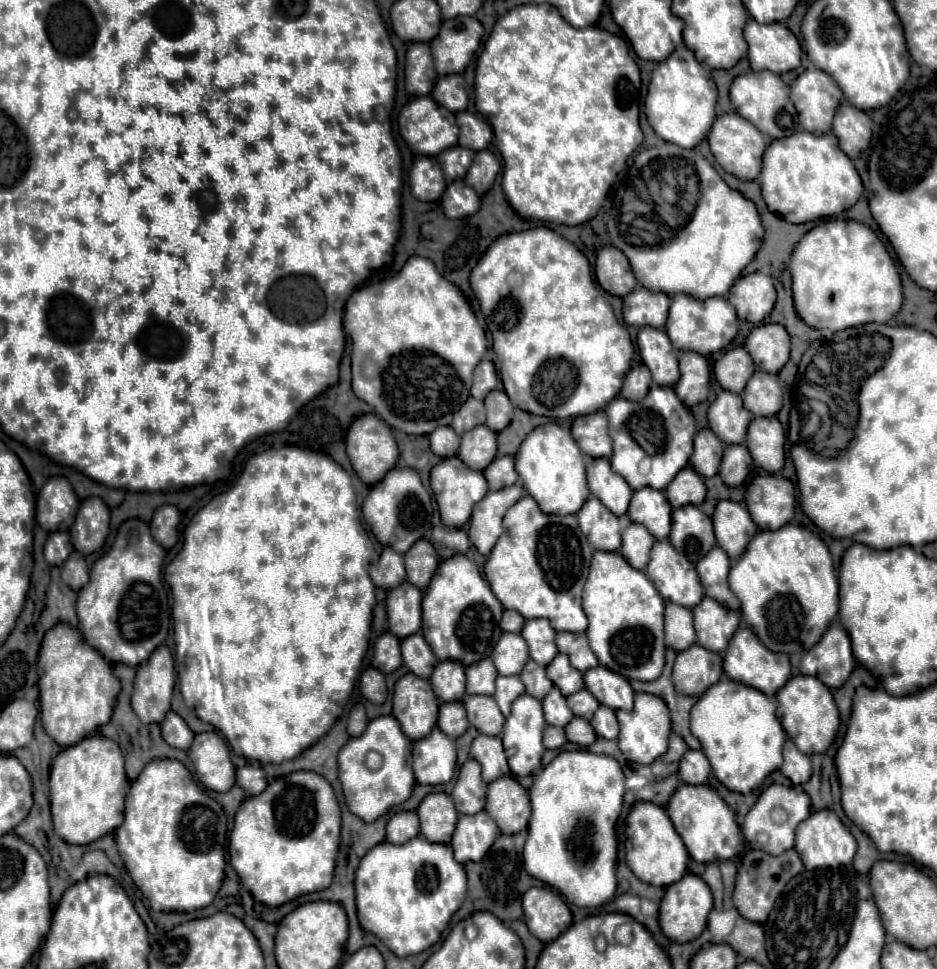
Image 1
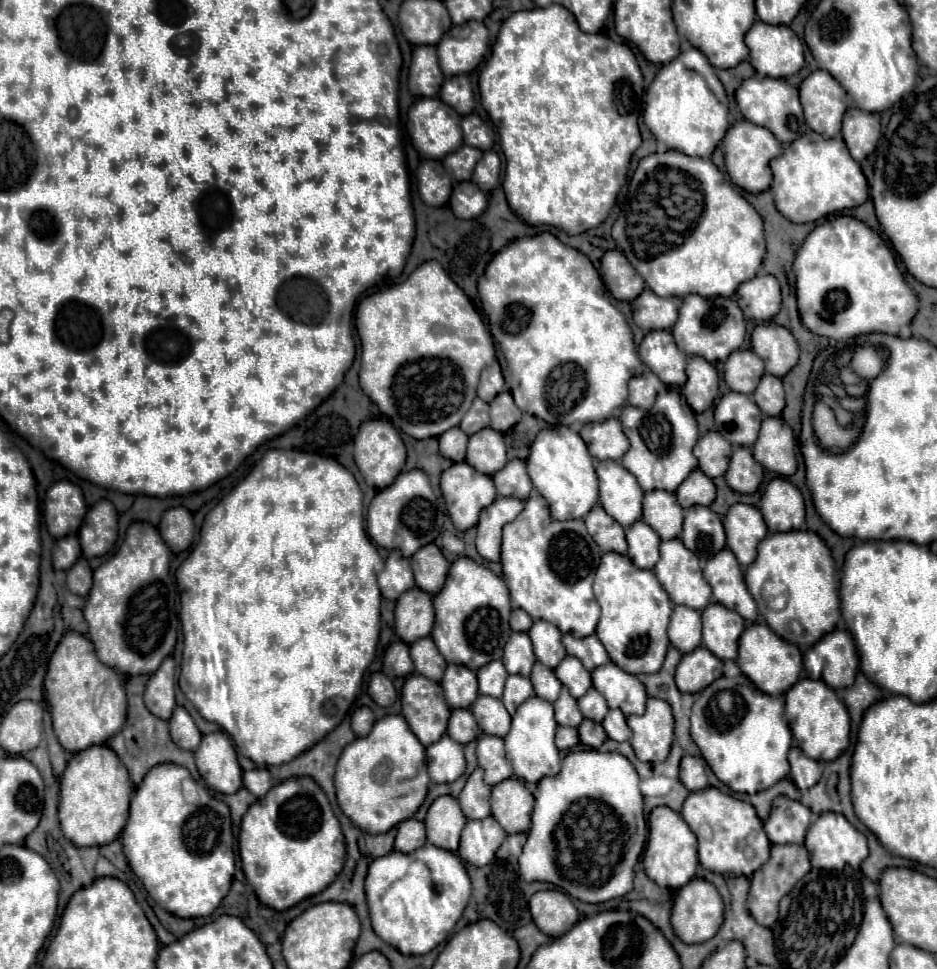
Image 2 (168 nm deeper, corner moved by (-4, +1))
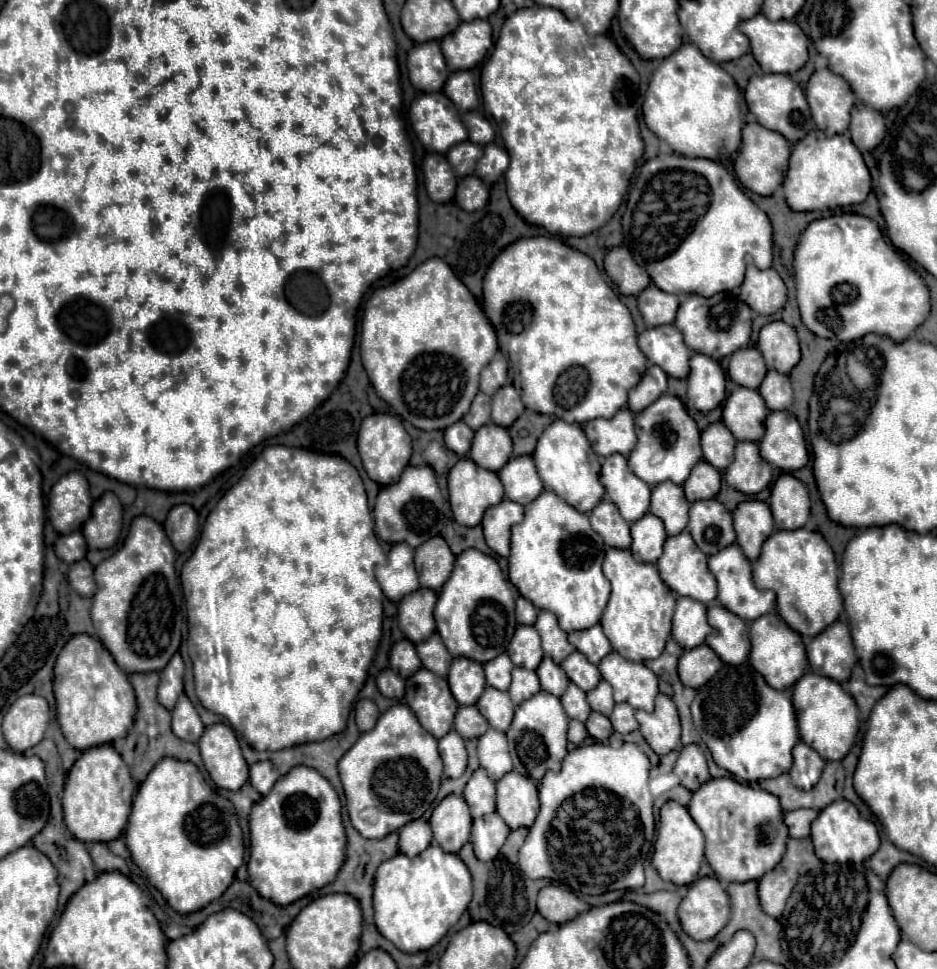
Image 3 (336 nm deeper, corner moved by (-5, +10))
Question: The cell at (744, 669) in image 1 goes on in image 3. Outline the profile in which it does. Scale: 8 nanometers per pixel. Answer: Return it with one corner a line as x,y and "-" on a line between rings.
765,613
763,617
755,619
751,623
749,639
751,639
749,663
753,665
755,671
759,671
763,675
763,679
773,689
783,691
783,689
791,687
803,675
803,671
807,667
807,655
805,655
805,645
801,641
801,635
795,633
793,629
789,629
787,623
777,613

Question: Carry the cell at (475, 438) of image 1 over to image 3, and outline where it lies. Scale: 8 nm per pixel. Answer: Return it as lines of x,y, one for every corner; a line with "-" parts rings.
487,423
475,431
469,457
483,469
499,471
511,457
511,437
505,427

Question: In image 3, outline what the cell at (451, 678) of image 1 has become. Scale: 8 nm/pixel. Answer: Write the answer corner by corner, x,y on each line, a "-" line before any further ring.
455,657
447,681
459,705
475,705
485,689
483,665
477,661
467,661
467,657

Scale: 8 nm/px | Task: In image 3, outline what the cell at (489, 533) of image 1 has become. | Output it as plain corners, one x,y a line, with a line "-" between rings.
503,499
501,503
489,507
483,515
481,527
487,545
501,557
509,555
509,537
511,537
511,525
519,523
523,519
523,505

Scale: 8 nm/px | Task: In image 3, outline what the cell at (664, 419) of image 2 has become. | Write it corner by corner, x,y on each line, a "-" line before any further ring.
665,393
655,403
639,411
635,415
635,433
637,445
627,455
629,469
639,479
647,481
649,487
657,485
659,481
673,481
681,485
687,479
687,473
691,473
691,469
695,467
695,463
701,461
699,427
675,395

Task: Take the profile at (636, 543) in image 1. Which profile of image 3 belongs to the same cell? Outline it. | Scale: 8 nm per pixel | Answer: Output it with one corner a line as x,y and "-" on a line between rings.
645,513
639,521
631,525
631,553
637,561
655,563
663,553
663,541
667,533
663,529
663,521
653,513

